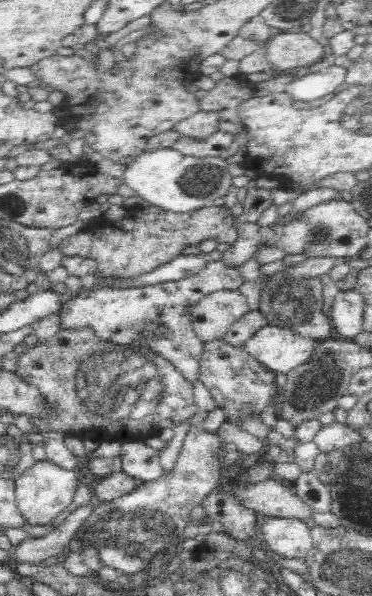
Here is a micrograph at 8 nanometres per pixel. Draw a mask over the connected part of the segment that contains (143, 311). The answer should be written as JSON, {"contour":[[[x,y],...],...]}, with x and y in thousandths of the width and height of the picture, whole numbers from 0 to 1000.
{"contour":[[[589,436],[556,441],[530,461],[476,471],[355,483],[218,487],[161,518],[164,552],[245,550],[272,572],[309,579],[352,579],[352,572],[374,572],[379,582],[395,582],[454,604],[519,646],[532,638],[548,584],[548,574],[527,564],[516,547],[519,517],[543,498],[594,487],[640,487],[653,473],[637,450],[608,446]]]}

